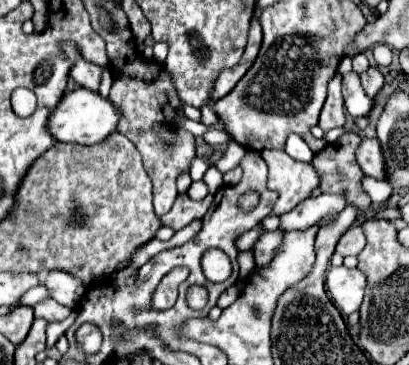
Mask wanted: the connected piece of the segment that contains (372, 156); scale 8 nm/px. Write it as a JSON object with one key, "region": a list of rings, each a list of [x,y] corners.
{"region":[[[377,138],[363,140],[363,144],[359,146],[357,162],[367,176],[371,176],[375,180],[387,180],[387,166],[385,166],[383,150],[381,150],[381,144]]]}

